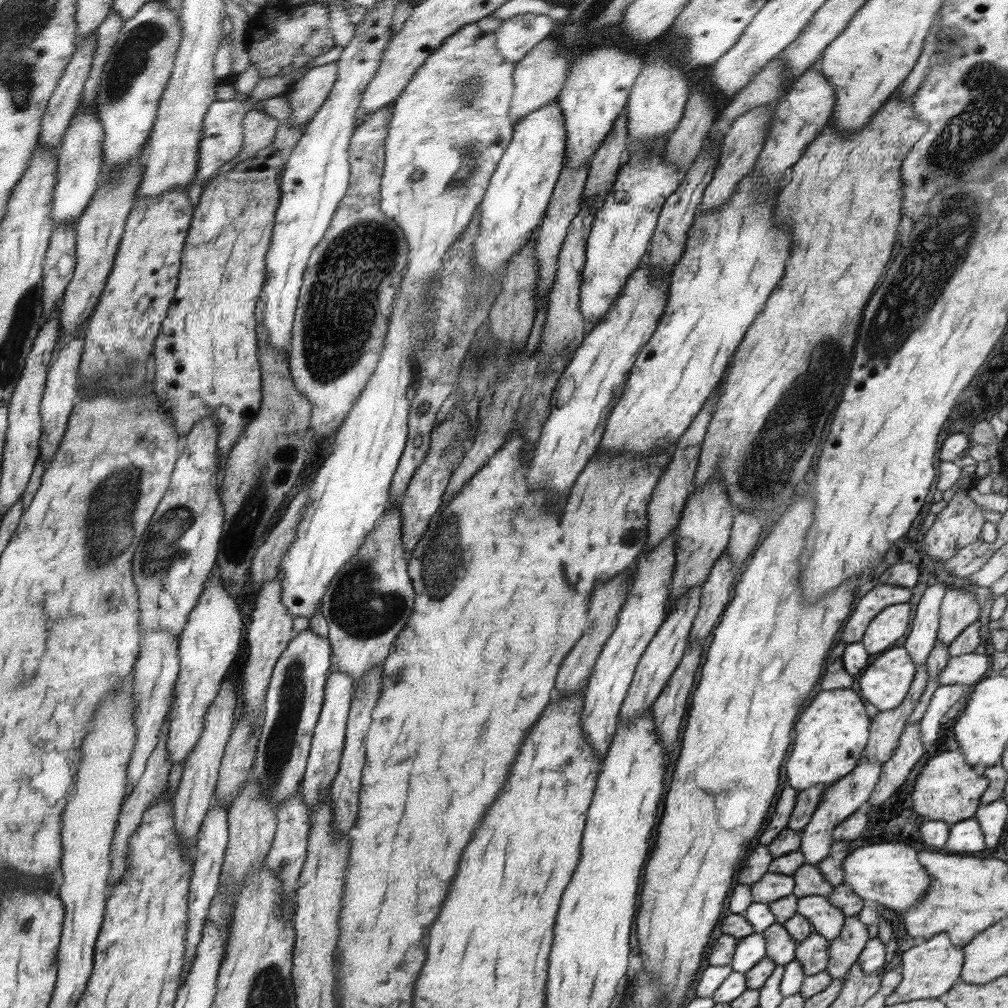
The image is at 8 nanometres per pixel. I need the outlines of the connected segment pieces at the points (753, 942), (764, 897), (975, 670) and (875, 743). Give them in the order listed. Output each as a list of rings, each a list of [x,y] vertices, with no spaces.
[[[752,933],[743,939],[738,939],[731,961],[734,972],[748,972],[760,960],[766,957],[766,941],[762,933]]]
[[[768,871],[760,880],[751,884],[751,897],[753,902],[768,904],[793,894],[794,887],[793,876]]]
[[[979,653],[951,656],[948,664],[940,671],[940,685],[975,686],[990,672],[988,655]]]
[[[926,663],[915,665],[915,667],[912,685],[902,704],[893,710],[879,711],[876,718],[871,720],[870,736],[864,753],[866,760],[883,764],[892,758],[894,750],[898,747],[902,731],[907,726],[910,715],[916,709],[930,681]]]

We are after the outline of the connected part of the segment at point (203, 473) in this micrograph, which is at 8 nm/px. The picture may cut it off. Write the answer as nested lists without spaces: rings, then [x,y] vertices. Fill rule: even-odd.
[[[212,417],[199,420],[188,435],[184,436],[186,447],[171,476],[171,487],[163,496],[158,510],[152,515],[152,528],[144,536],[140,552],[136,552],[136,584],[140,584],[140,596],[144,596],[144,632],[168,631],[179,638],[186,627],[191,610],[203,594],[211,570],[218,563],[225,524],[225,508],[219,488],[222,482],[220,468],[220,432]]]

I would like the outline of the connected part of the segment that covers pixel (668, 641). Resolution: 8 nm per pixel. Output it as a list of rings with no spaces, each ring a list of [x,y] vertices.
[[[696,585],[685,595],[682,595],[665,616],[664,622],[660,625],[658,632],[653,636],[650,644],[645,648],[644,654],[640,657],[628,695],[620,708],[619,721],[630,722],[632,716],[644,714],[652,709],[660,692],[664,692],[666,682],[670,680],[672,672],[676,670],[677,664],[684,656],[689,646],[689,636],[696,613],[701,603],[701,586]]]

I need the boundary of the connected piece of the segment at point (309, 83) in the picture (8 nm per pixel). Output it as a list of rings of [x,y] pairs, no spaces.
[[[331,62],[311,68],[303,78],[296,79],[286,96],[293,108],[289,127],[300,128],[304,122],[308,122],[308,119],[310,120],[315,115],[316,111],[322,108],[337,78],[337,64]]]

